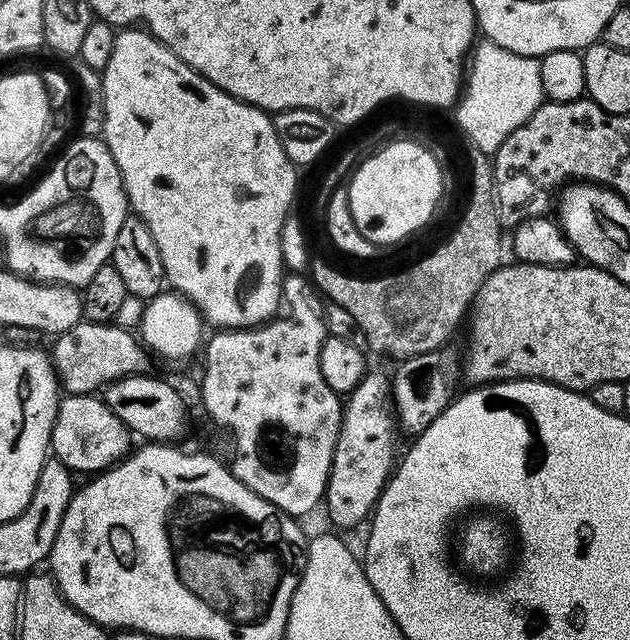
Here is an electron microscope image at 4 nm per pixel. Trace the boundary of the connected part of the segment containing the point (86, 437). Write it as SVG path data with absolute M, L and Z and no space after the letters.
M65 395L54 418L50 452L73 473L99 474L119 464L133 451L132 440L134 441L133 433L129 432L122 418L118 418L118 414L114 414L114 410L110 410L108 403L99 395Z

